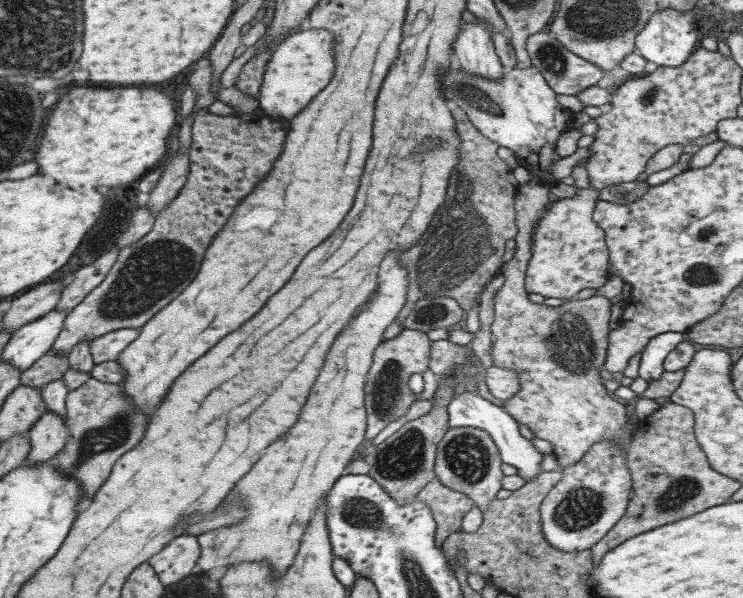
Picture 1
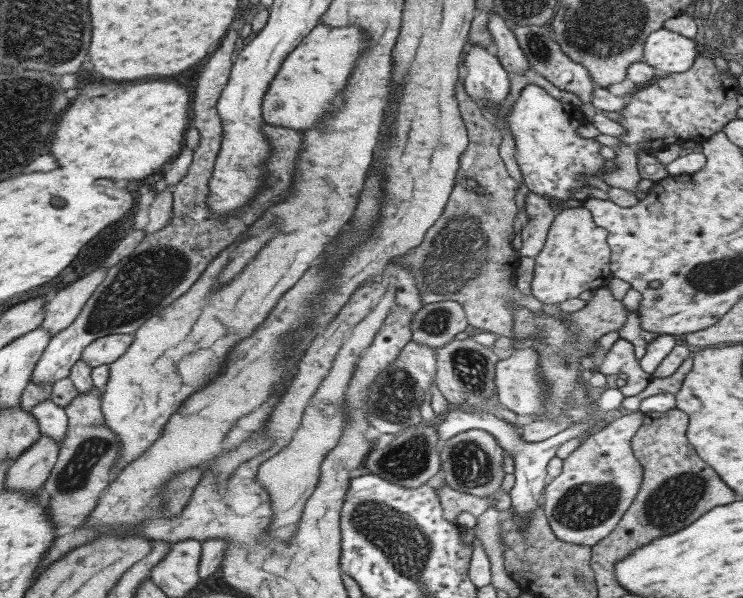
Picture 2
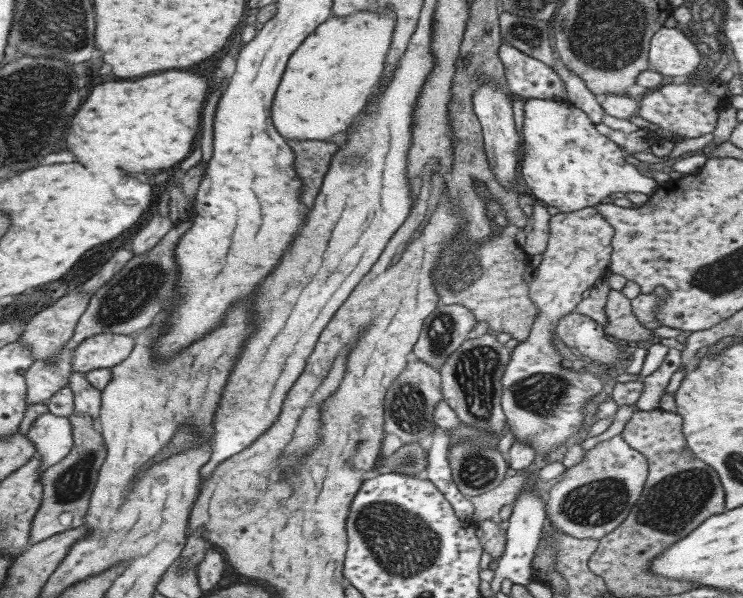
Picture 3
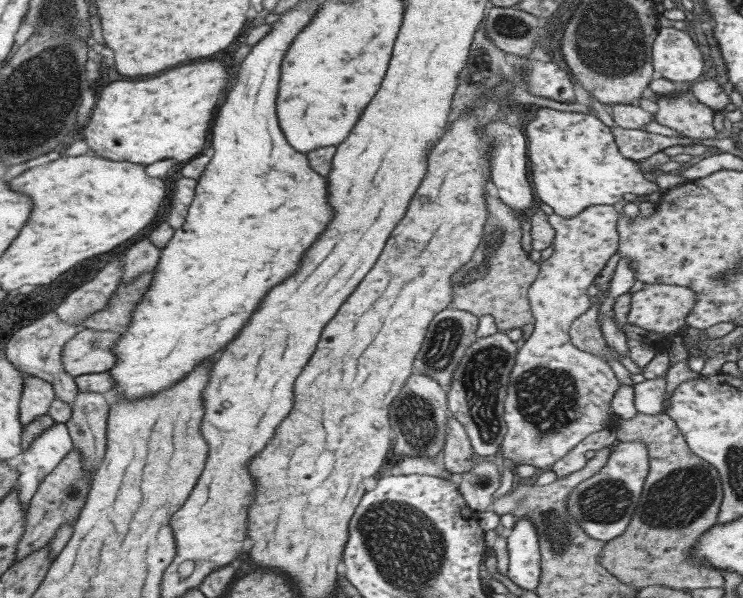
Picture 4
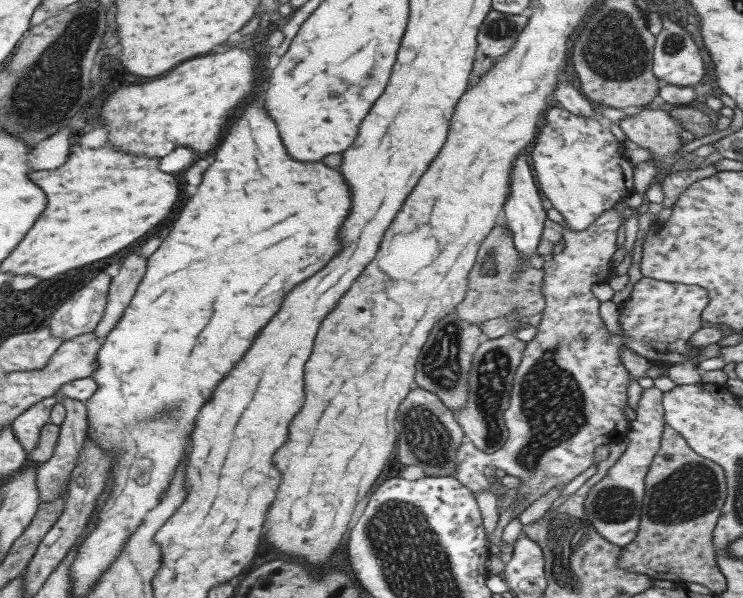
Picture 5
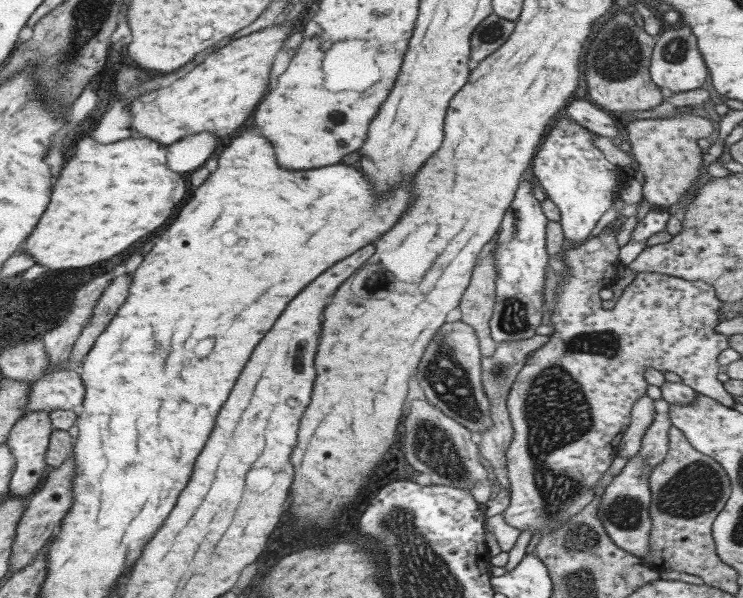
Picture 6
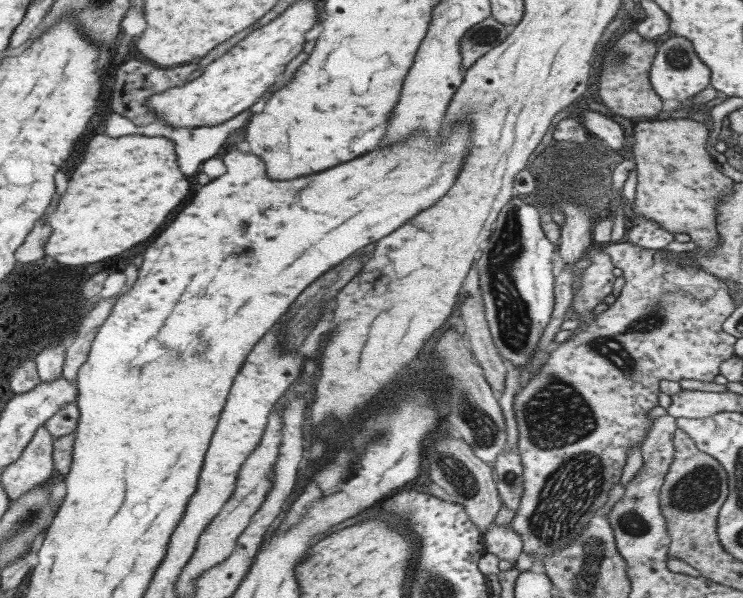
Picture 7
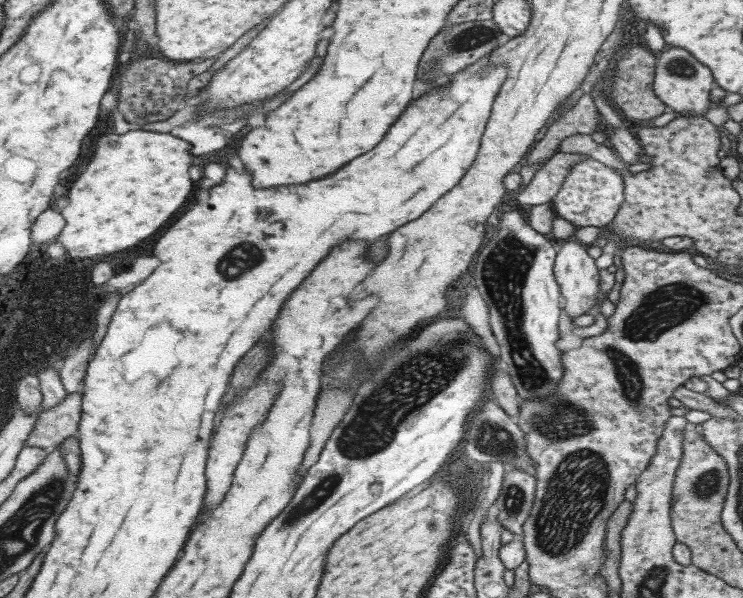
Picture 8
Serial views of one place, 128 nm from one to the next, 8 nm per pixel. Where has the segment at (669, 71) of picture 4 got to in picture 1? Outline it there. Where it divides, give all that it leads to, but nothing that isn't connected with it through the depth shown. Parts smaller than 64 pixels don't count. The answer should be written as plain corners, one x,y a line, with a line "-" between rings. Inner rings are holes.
694,7
689,12
667,10
665,8
661,12
651,14
651,18
645,22
645,26
635,36
635,52
658,67
669,66
669,68
677,68
677,66
681,66
699,44
700,30
696,27
696,22
693,19
695,18
696,9
701,8

